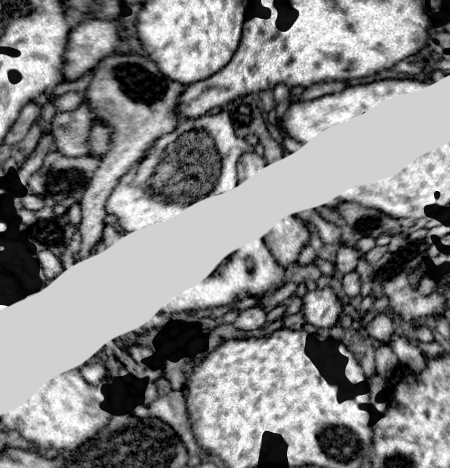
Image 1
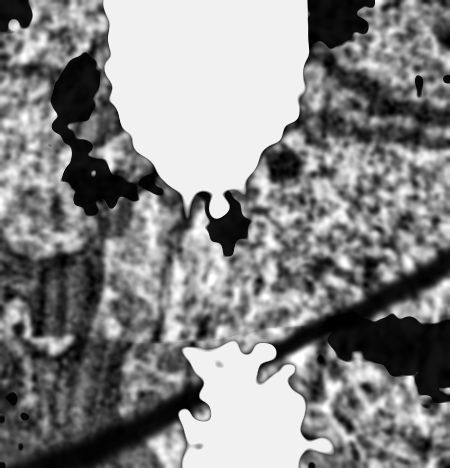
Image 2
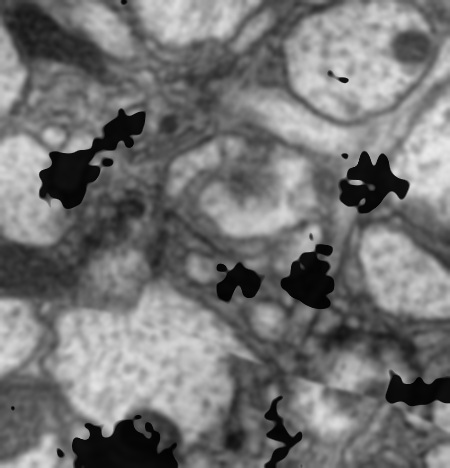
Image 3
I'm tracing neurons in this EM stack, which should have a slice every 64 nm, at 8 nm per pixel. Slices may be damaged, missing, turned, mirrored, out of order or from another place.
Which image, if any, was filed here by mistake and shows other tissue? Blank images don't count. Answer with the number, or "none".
2

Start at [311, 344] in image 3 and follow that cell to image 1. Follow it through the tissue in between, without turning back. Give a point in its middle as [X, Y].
[351, 284]

